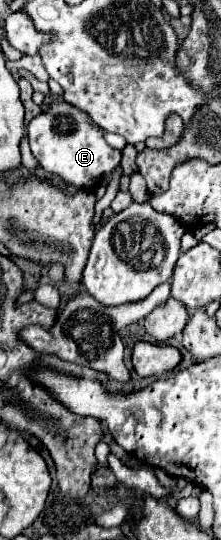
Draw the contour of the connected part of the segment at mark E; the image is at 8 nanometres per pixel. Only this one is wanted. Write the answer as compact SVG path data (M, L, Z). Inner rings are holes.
M67 101L53 103L39 117L35 117L27 125L27 135L37 163L45 171L59 175L65 183L71 183L79 189L87 189L87 191L93 189L95 185L99 185L101 175L111 173L115 165L121 161L121 151L111 149L103 139L103 133L91 123L91 119L87 119L81 109L69 105ZM63 117L67 117L69 121L69 129L65 131L61 123Z

